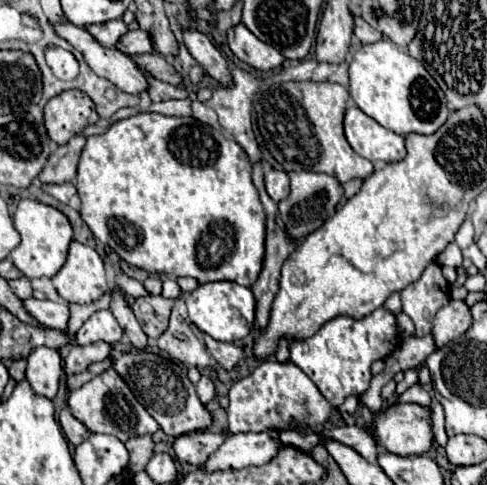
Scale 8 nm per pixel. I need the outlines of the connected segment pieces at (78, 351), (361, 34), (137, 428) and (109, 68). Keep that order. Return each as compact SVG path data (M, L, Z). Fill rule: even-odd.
M99 342L99 344L91 344L91 346L73 346L69 356L65 358L63 370L67 376L79 374L93 362L105 360L109 356L109 352L111 352L111 346L107 342Z
M353 16L353 20L355 20L355 36L363 42L363 44L371 44L371 42L375 42L375 40L381 40L383 38L383 34L381 32L375 32L375 28L371 28L361 16Z
M107 368L103 374L89 380L85 386L73 390L67 400L71 414L85 424L91 432L101 434L113 434L121 442L127 442L133 436L143 434L155 434L159 430L159 424L149 416L149 412L137 402L125 380L115 372L115 368Z
M67 20L55 26L55 30L59 32L59 36L63 36L67 42L83 52L87 64L93 68L95 74L111 80L119 90L135 96L149 90L145 72L123 52L101 46L85 28L77 28Z

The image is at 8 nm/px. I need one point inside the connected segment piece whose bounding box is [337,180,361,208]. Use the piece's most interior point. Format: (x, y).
(351, 188)

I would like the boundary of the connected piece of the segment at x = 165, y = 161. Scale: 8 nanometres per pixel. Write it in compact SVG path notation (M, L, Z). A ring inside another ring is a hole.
M141 112L131 118L115 122L105 134L99 136L89 136L87 144L83 148L79 168L77 168L77 192L81 198L81 218L87 222L91 232L109 248L113 248L127 264L137 266L141 270L153 272L153 274L167 274L167 276L191 276L199 284L205 282L237 282L241 286L251 288L259 272L263 270L265 262L265 208L259 200L259 192L253 186L251 180L251 170L253 164L249 164L249 156L235 144L235 140L227 138L219 128L213 128L209 124L201 124L195 118L173 118L173 116L163 116L163 114L153 114L153 112Z

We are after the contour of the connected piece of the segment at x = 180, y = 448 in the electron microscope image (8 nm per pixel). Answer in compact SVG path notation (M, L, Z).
M211 430L197 432L191 436L179 436L173 442L173 450L181 462L189 462L189 464L199 466L207 460L207 456L211 452L215 452L215 448L219 448L219 444L225 438L227 438L227 434L215 434Z

